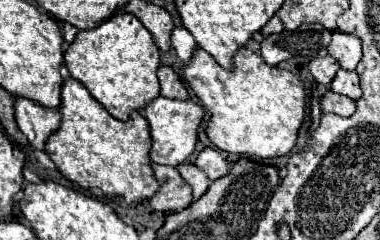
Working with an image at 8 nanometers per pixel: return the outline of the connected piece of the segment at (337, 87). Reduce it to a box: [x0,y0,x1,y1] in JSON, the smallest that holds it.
[329,70,361,100]

